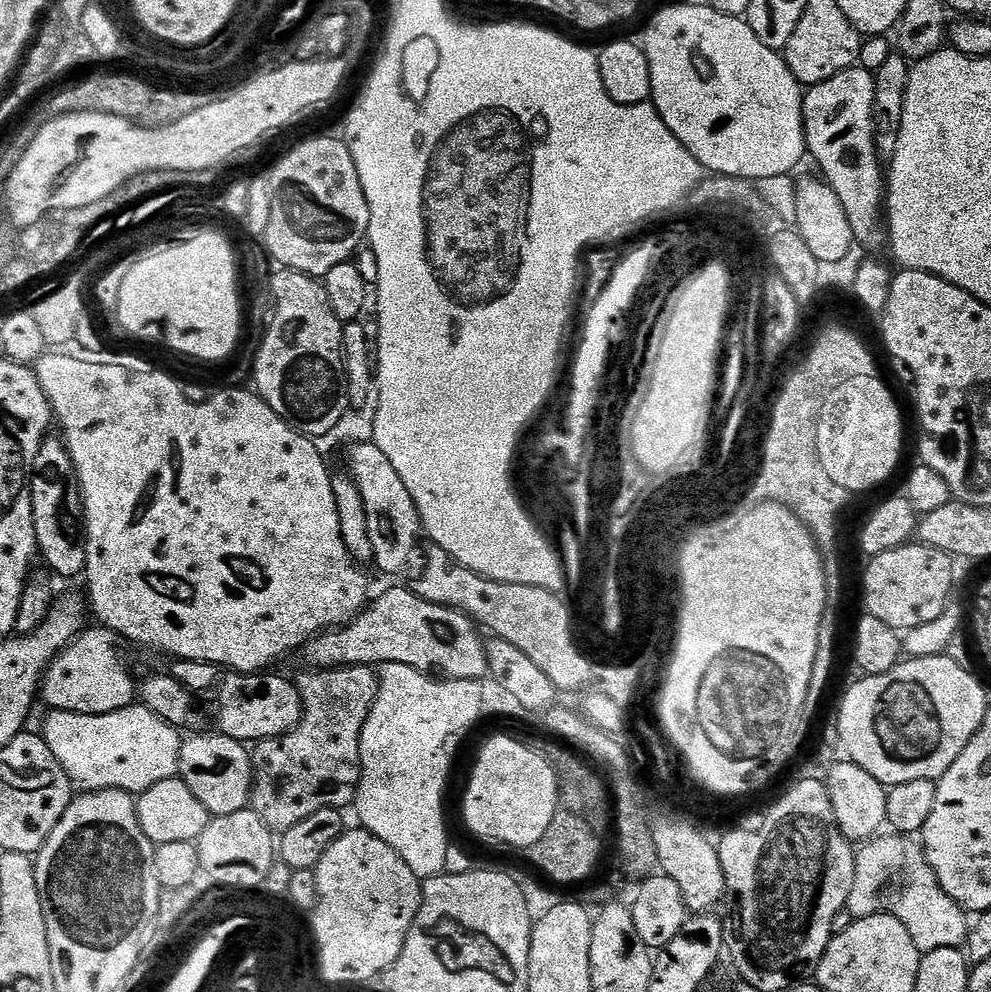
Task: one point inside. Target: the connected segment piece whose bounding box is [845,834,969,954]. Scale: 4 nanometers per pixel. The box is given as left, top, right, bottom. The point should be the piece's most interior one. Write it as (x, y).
(934, 921)

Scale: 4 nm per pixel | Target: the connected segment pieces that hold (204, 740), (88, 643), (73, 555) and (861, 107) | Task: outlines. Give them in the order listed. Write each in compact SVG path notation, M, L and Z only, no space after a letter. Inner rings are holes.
M192 734L192 737L185 739L180 745L180 771L179 779L186 782L186 786L190 786L190 794L194 794L194 798L198 798L198 802L202 802L202 806L206 806L209 817L225 816L226 814L238 814L245 811L249 807L252 799L252 754L251 751L241 741L213 734L213 736L196 736L200 734Z
M103 626L85 627L84 631L76 637L72 643L60 651L52 659L52 665L44 673L42 681L42 700L49 705L49 709L58 712L73 712L74 714L90 714L91 716L101 716L117 712L123 708L133 707L134 701L138 696L138 684L128 673L128 664L120 660L120 644L116 633Z
M45 437L32 461L31 508L34 514L37 549L60 577L79 577L85 568L87 548L82 527L83 500L67 445L59 437L52 437Z
M853 66L834 74L821 84L813 84L804 93L804 143L809 157L816 159L820 167L819 175L832 188L846 210L847 221L855 239L872 240L876 231L882 228L882 209L886 204L886 172L882 167L880 155L876 152L876 131L872 125L874 106L875 75L871 71Z

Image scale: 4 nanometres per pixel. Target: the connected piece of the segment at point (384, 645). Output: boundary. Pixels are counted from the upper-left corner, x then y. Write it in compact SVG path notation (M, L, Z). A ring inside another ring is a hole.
M388 588L375 600L376 597L348 624L325 630L313 640L309 640L306 645L309 660L307 663L317 668L342 668L345 664L365 666L405 664L416 668L419 672L426 672L446 680L480 682L488 676L488 655L484 649L486 640L481 629L469 616L465 616L457 608L426 602L423 595L416 593L415 596L408 588Z

